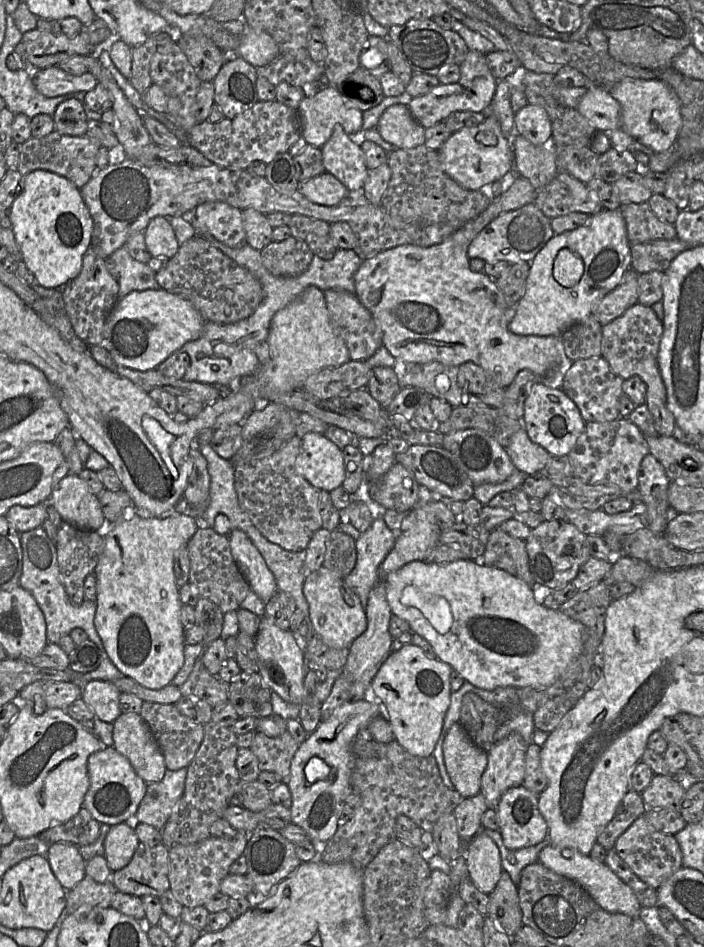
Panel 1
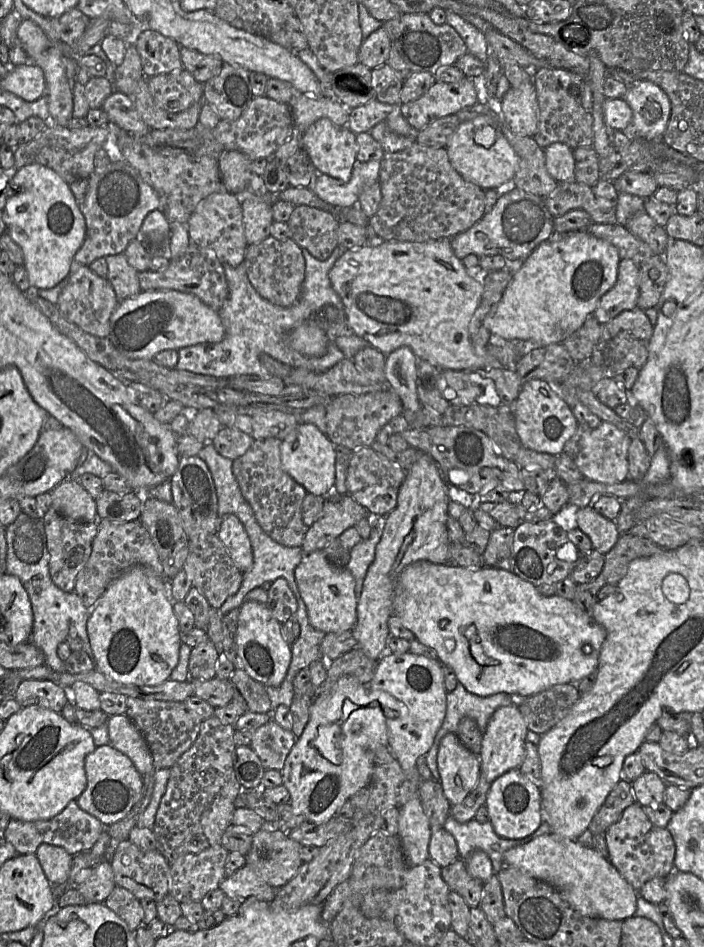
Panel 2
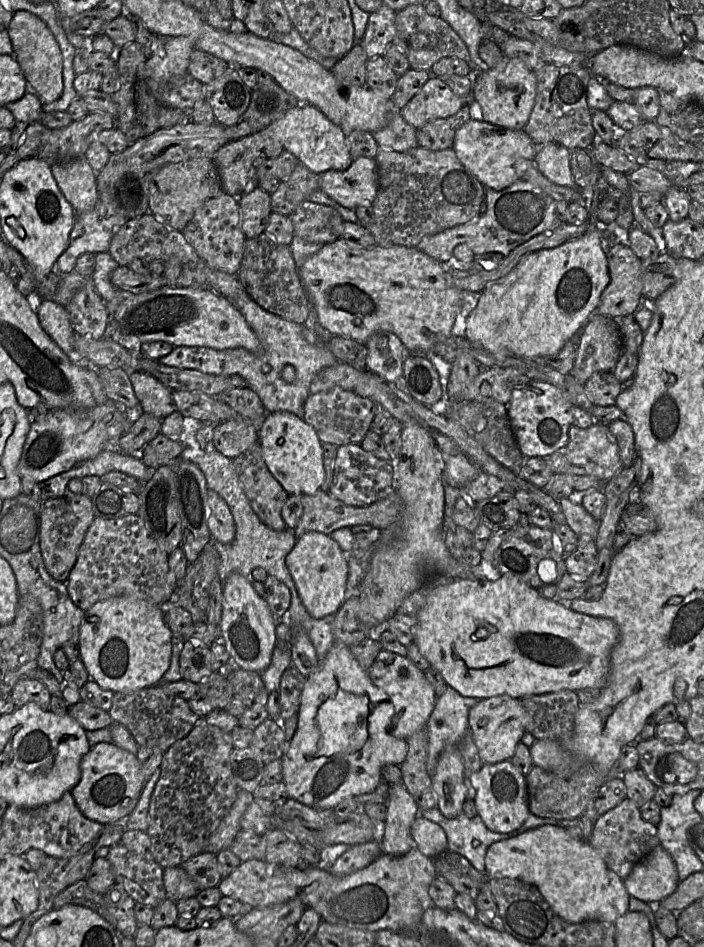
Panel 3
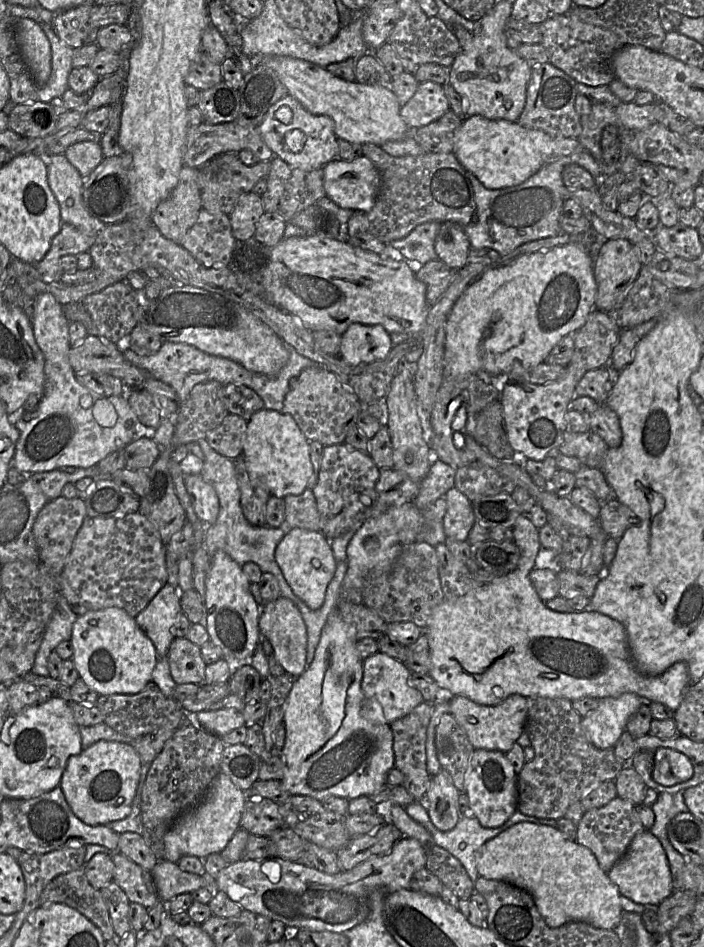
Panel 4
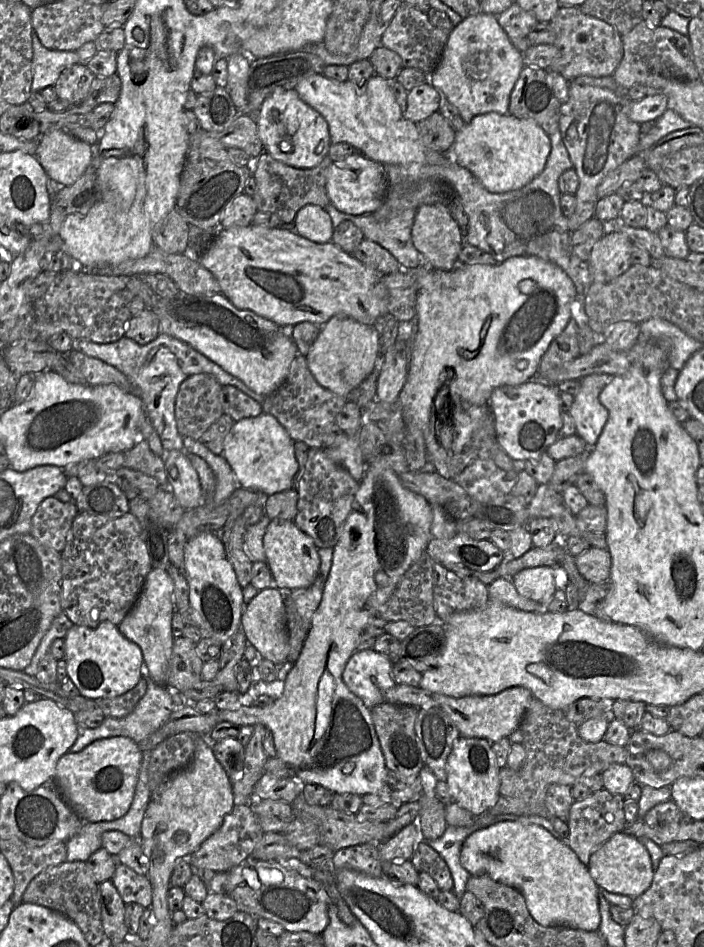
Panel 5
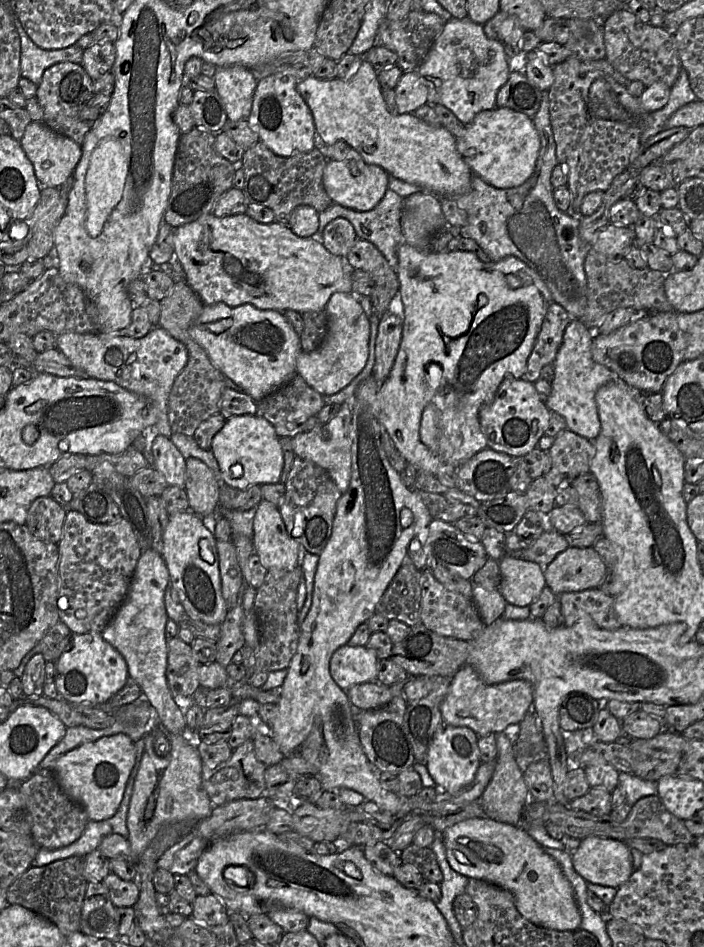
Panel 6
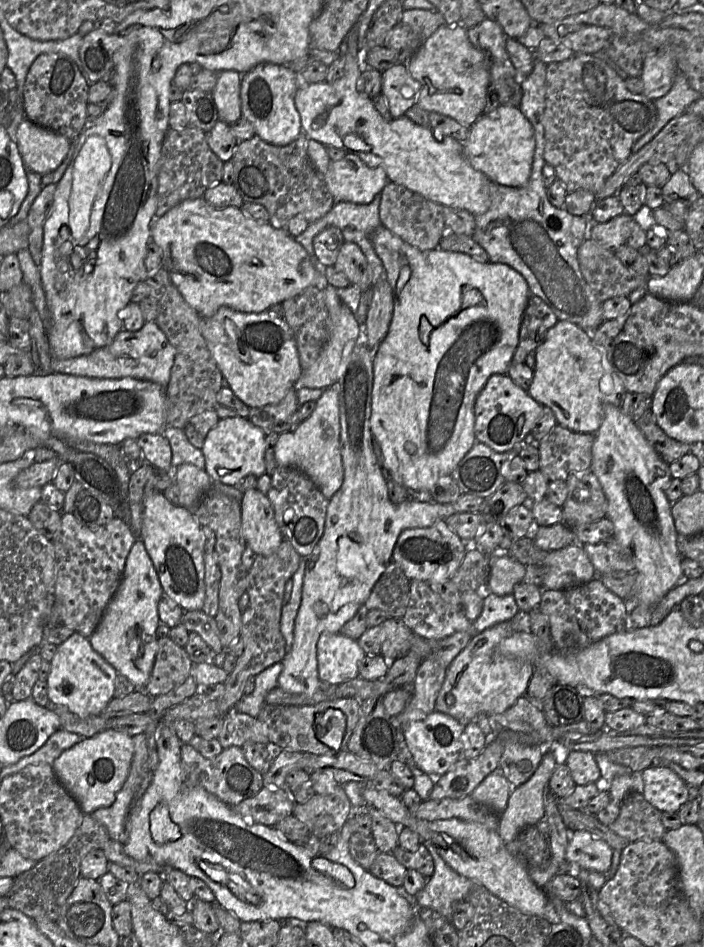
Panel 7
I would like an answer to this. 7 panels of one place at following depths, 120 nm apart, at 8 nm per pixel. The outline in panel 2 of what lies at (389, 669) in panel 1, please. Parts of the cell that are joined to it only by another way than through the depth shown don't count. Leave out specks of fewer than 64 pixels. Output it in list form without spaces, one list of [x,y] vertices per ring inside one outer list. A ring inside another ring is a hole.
[[[410,651],[387,652],[377,661],[374,677],[369,684],[370,688],[386,691],[396,699],[395,705],[386,713],[388,745],[407,778],[414,781],[420,777],[416,761],[431,748],[446,714],[448,692],[444,679],[440,661]],[[391,710],[395,712],[390,713]]]

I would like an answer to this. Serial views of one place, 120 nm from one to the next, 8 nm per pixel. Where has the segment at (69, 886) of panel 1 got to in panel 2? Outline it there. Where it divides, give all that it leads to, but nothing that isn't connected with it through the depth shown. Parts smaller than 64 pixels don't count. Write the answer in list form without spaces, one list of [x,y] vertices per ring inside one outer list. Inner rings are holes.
[[[41,844],[35,854],[52,885],[64,886],[67,884],[72,855],[65,849],[50,844]]]

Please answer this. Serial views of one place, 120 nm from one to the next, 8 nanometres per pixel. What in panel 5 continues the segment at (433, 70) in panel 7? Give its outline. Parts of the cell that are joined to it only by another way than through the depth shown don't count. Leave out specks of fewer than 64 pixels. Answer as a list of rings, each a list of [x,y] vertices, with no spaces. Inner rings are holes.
[[[481,13],[463,19],[448,35],[441,60],[434,71],[429,74],[428,82],[441,91],[459,110],[465,124],[471,122],[475,116],[489,112],[508,114],[511,92],[525,66],[523,53],[513,46],[508,35],[499,25],[497,17]]]

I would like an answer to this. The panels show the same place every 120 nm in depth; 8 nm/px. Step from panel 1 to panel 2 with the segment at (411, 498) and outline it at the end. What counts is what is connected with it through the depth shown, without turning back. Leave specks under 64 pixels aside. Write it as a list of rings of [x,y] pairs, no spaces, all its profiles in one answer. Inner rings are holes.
[[[370,446],[352,450],[346,471],[347,494],[369,513],[387,515],[397,504],[399,488],[406,477],[406,471],[391,462]]]

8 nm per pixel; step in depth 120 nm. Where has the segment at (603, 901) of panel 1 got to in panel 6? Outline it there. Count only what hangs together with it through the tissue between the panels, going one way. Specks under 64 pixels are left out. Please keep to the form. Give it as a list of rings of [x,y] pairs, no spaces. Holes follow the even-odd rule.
[[[472,818],[446,828],[439,835],[443,838],[446,857],[454,871],[469,879],[483,880],[509,891],[517,910],[528,921],[558,931],[575,931],[580,928],[581,913],[569,880],[557,861],[524,828],[490,818]]]

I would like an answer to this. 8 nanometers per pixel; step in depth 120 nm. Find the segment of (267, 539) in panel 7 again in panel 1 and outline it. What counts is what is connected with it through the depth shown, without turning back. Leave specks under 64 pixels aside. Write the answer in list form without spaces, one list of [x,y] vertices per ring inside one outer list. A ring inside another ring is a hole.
[[[322,566],[306,575],[303,592],[309,605],[309,616],[322,641],[334,649],[349,648],[352,642],[367,628],[365,608],[357,594],[344,579]]]

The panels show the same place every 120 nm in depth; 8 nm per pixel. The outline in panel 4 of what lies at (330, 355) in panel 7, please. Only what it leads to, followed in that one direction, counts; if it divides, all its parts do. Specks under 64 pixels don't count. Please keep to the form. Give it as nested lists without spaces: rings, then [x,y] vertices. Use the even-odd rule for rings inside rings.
[[[353,323],[341,334],[339,357],[352,366],[369,364],[384,360],[393,346],[383,326]]]

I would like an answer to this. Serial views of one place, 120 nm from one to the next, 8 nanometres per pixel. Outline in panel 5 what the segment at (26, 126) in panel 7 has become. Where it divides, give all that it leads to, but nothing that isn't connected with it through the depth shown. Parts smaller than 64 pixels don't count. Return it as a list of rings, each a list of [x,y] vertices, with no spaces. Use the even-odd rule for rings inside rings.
[[[61,129],[43,133],[35,152],[48,178],[62,185],[77,181],[89,166],[94,165],[95,156],[99,156],[97,145],[76,139]]]

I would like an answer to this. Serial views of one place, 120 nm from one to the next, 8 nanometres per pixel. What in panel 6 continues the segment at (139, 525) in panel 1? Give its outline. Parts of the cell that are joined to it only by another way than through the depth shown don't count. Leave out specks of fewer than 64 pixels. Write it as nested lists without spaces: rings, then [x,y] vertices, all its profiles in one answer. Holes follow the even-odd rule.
[[[99,632],[72,633],[66,637],[59,643],[59,658],[55,664],[56,675],[54,683],[57,691],[68,703],[105,703],[124,687],[129,678],[128,667],[124,657],[116,648],[106,642]]]

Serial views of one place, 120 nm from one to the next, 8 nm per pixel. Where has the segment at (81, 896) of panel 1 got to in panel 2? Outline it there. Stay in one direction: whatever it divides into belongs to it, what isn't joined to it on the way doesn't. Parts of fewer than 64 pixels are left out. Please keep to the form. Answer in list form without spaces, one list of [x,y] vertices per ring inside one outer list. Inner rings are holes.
[[[101,860],[96,866],[91,868],[91,874],[84,882],[70,887],[76,887],[84,896],[87,903],[104,903],[116,887],[114,872],[109,860]]]

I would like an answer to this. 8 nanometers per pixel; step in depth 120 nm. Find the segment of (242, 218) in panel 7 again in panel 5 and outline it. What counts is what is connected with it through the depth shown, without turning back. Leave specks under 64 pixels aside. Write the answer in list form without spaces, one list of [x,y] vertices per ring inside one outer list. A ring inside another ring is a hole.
[[[254,223],[245,227],[220,229],[198,261],[213,274],[221,293],[236,308],[251,310],[287,329],[302,321],[323,325],[336,314],[344,314],[372,325],[388,311],[389,293],[382,281],[384,274],[363,264],[332,241],[314,242],[295,230],[269,228]]]

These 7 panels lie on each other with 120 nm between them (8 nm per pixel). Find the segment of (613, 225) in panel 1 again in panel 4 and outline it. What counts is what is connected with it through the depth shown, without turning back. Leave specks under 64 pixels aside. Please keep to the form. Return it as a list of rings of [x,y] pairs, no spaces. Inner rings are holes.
[[[568,243],[546,251],[525,253],[516,258],[512,263],[500,268],[489,269],[480,278],[469,285],[449,313],[446,323],[446,339],[444,349],[444,379],[477,374],[485,371],[491,376],[508,374],[510,372],[523,372],[543,363],[553,347],[566,335],[575,333],[585,323],[589,313],[595,308],[597,284],[594,277],[594,258],[584,249],[583,245]]]

